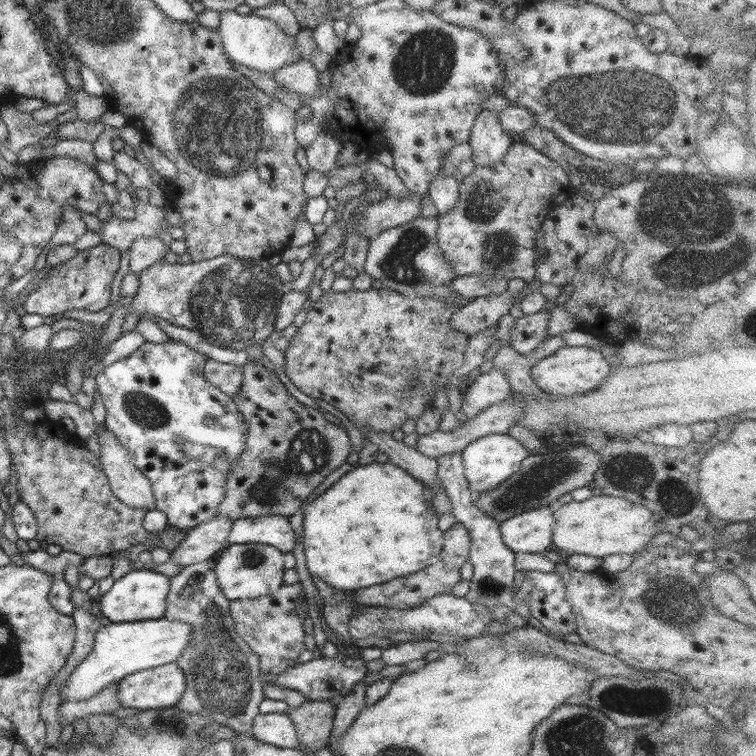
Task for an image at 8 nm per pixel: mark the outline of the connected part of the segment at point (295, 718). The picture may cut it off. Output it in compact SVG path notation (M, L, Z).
M306 699L300 706L288 707L287 715L294 723L300 748L308 755L327 745L333 732L337 705L331 701Z

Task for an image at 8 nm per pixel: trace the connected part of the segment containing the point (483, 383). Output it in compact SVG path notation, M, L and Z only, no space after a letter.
M493 368L474 379L463 395L460 410L465 420L476 418L485 408L498 405L512 395L511 388L501 370Z

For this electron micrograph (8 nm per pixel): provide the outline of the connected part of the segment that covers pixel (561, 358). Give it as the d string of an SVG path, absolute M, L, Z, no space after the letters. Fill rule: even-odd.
M564 345L553 354L542 360L535 361L531 368L534 382L550 395L572 396L584 395L594 390L614 370L600 350L585 346Z

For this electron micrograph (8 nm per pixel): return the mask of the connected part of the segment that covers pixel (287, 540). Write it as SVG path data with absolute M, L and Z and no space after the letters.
M282 515L247 517L236 520L228 536L231 545L254 543L274 546L283 553L292 552L297 535L292 530L289 518Z

